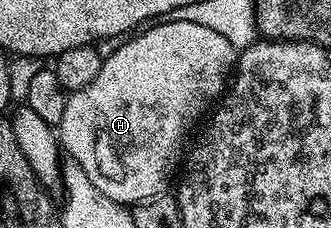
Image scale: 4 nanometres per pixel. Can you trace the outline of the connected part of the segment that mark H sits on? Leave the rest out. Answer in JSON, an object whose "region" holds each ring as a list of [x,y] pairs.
{"region":[[[166,19],[164,22],[154,23],[152,26],[138,31],[136,34],[130,35],[119,46],[119,50],[115,50],[112,54],[102,59],[99,74],[95,74],[95,78],[92,79],[89,86],[83,86],[83,90],[79,90],[78,92],[68,93],[65,109],[63,110],[63,118],[59,125],[61,144],[69,151],[67,153],[68,159],[73,160],[79,166],[83,166],[87,178],[91,178],[91,182],[95,182],[95,190],[107,194],[107,198],[111,198],[115,202],[132,206],[138,204],[143,198],[158,196],[170,187],[171,181],[174,179],[175,173],[182,163],[183,149],[186,147],[185,135],[196,126],[197,119],[201,115],[204,117],[222,99],[223,93],[227,88],[227,77],[230,75],[231,66],[236,65],[238,55],[238,49],[233,48],[231,42],[227,42],[227,38],[222,38],[219,34],[215,34],[215,30],[211,30],[208,26],[199,26],[199,22]]]}

